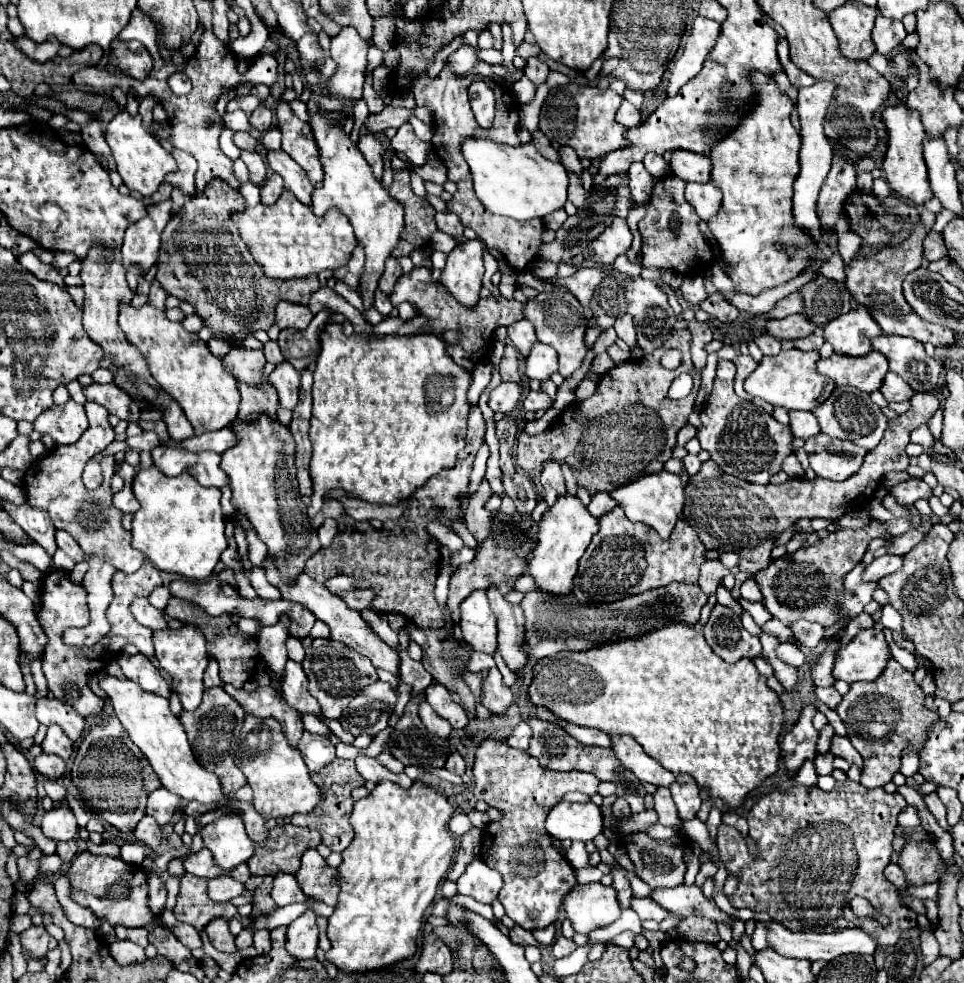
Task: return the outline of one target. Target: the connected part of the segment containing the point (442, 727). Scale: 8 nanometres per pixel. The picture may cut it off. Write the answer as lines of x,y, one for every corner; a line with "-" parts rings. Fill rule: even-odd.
426,701
420,703
420,707
418,707
418,717
420,717
422,723
428,727
430,733
434,733
434,735
438,735
438,737
442,737
442,739
448,739
448,737
450,737
450,731
452,731
450,723
446,723
446,719
442,719

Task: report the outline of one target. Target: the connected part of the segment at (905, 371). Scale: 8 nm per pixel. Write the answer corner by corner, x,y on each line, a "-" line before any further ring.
880,335
872,339
872,349
888,359
890,371
898,373
914,391
930,393
938,389
940,365
926,355
924,345
912,337

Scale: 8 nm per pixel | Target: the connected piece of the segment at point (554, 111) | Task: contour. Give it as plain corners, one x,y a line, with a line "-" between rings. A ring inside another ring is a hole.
570,83
566,87
550,91
540,113
540,131
550,141
558,141
560,145
572,147
580,159
600,161
606,157
606,153
628,145
624,137
626,129
614,119
620,103
622,97
612,89
600,91
598,87

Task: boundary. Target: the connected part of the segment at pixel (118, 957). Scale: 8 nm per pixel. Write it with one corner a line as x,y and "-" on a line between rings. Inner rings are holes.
132,941
110,943
110,955
114,957
114,961
118,961
118,965
134,965
134,963
146,961
144,949

